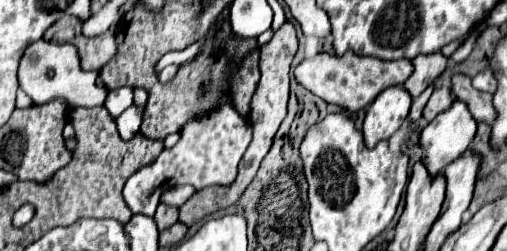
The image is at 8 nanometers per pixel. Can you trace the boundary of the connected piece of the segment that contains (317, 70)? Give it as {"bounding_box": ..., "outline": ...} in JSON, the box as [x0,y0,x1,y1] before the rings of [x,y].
{"bounding_box":[295,52,413,112],"outline":[[[321,52],[311,60],[303,60],[295,68],[295,78],[309,92],[323,98],[327,104],[337,104],[347,112],[357,112],[369,106],[379,92],[389,86],[403,84],[413,74],[411,60],[377,60],[369,56],[357,56],[353,52],[345,52],[343,56]]]}

